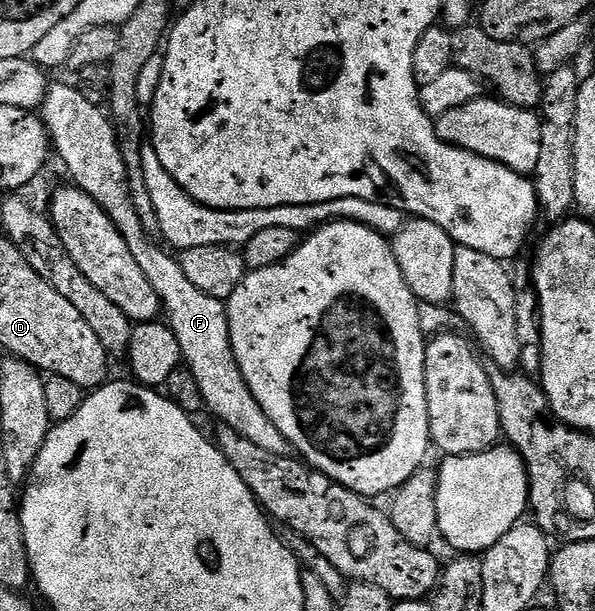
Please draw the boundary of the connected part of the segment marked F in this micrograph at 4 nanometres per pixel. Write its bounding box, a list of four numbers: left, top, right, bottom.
[41,83,293,456]

